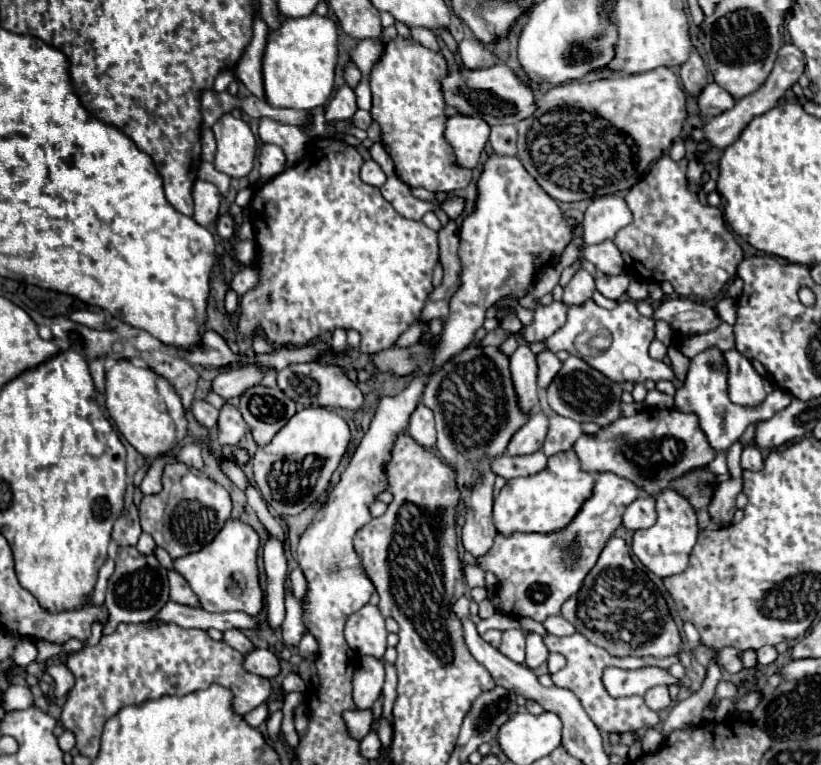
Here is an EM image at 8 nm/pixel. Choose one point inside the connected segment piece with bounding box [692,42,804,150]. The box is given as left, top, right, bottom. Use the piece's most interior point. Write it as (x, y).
(720, 131)

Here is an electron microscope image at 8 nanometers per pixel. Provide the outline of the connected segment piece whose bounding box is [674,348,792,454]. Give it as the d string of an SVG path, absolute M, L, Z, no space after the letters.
M708 348L708 350L700 352L700 354L696 354L690 360L690 368L688 368L684 386L678 388L676 394L674 394L676 410L680 410L680 412L692 412L692 414L698 416L700 428L706 434L706 438L708 438L708 442L710 442L710 446L712 446L712 450L716 454L724 452L732 442L736 442L750 424L756 424L760 420L772 418L776 412L784 410L792 402L792 396L788 392L776 388L774 392L770 392L766 396L766 400L762 402L760 408L746 408L746 406L732 404L732 400L728 398L726 372L728 370L726 370L722 352L716 350L716 348Z

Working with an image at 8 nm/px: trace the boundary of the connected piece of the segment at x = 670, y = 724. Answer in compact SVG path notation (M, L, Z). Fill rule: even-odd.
M710 664L708 666L708 676L702 684L702 690L698 690L696 694L688 696L686 700L682 702L676 702L672 708L670 708L670 714L668 718L664 720L662 728L664 728L664 736L668 736L672 730L684 730L684 728L694 728L694 726L700 726L702 722L702 712L704 708L710 704L712 696L714 696L714 688L716 684L720 682L720 668L718 664Z

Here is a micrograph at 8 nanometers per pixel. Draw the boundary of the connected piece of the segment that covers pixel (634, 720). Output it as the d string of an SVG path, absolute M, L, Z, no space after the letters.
M548 634L544 638L544 642L546 642L550 652L560 652L568 660L568 664L560 672L550 674L554 686L574 692L576 698L580 700L582 708L586 710L586 714L592 718L592 722L600 730L610 732L610 734L624 734L628 730L642 732L646 728L654 728L660 722L658 712L652 712L644 704L642 696L626 696L626 698L608 696L604 682L602 682L602 672L608 666L616 666L616 668L624 668L624 670L636 670L636 668L642 668L642 666L648 666L648 664L654 664L654 666L660 666L660 668L666 670L670 664L678 662L678 654L666 656L666 658L654 658L654 656L624 656L624 658L620 658L620 656L612 656L610 652L604 652L604 648L596 648L596 644L592 644L586 636L580 636L580 634L572 634L572 636L566 636L566 638L558 638L558 636Z

